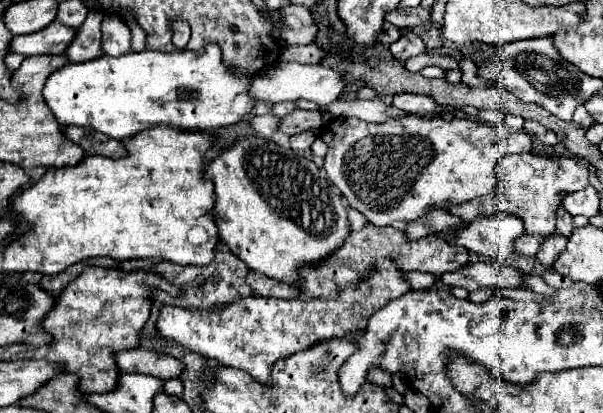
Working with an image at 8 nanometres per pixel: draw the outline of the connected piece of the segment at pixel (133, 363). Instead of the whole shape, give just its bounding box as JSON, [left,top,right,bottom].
[115,347,185,381]

